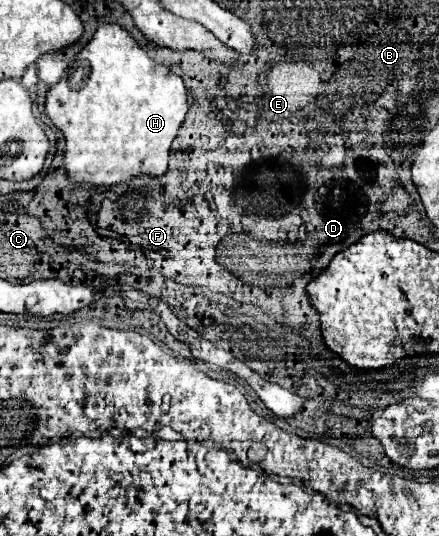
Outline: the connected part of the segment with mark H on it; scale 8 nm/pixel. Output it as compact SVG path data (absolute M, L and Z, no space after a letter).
M102 24L98 26L96 34L92 36L92 40L74 56L74 64L66 70L66 76L48 90L48 96L46 96L46 116L62 130L64 138L66 138L66 152L64 152L64 164L66 164L66 172L72 176L74 182L84 182L84 184L90 184L90 186L112 186L112 184L118 184L118 182L124 182L132 176L138 176L138 174L152 174L152 176L162 176L166 170L168 170L168 156L170 156L170 144L172 140L176 138L184 118L186 118L186 112L188 112L188 92L186 92L186 86L182 82L180 76L172 74L170 68L158 64L156 60L152 60L146 50L128 34L128 30L120 24Z

